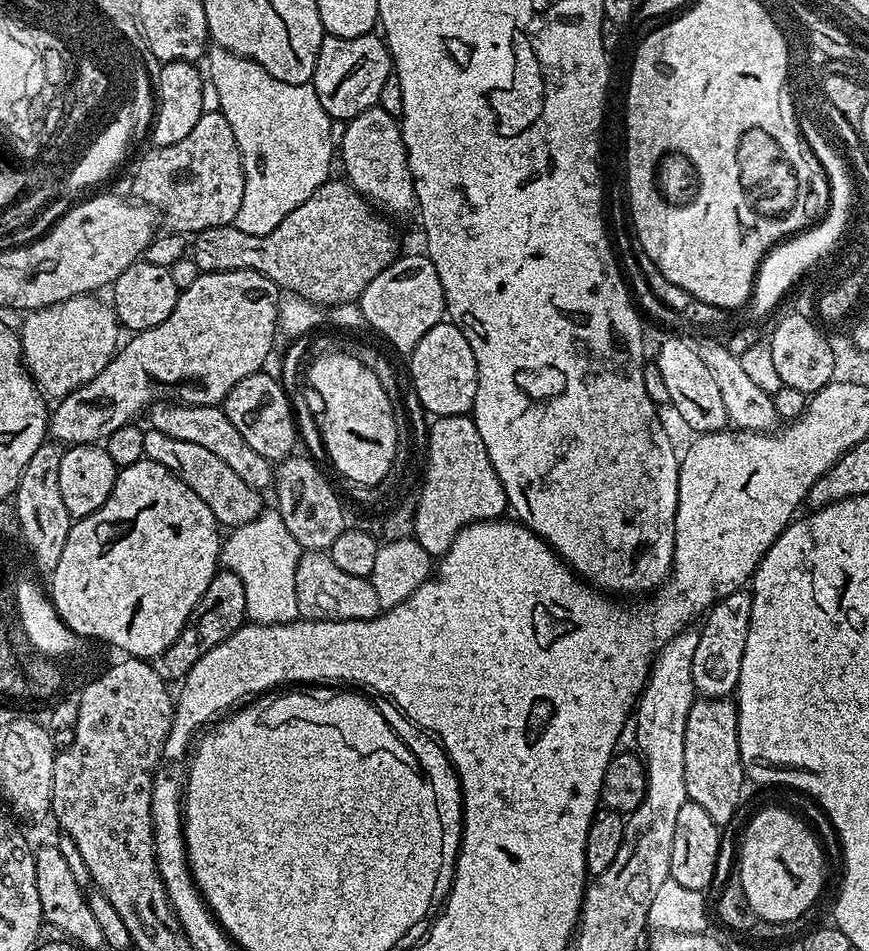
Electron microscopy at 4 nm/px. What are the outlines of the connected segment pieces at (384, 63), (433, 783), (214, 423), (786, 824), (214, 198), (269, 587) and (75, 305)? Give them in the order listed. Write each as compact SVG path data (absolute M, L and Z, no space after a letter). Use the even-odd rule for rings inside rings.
M369 34L358 38L325 35L310 83L318 94L318 102L322 102L322 110L326 110L333 121L347 122L367 108L379 105L382 86L386 86L393 72L392 55L379 35Z
M384 698L378 704L382 718L396 731L396 737L403 742L414 754L424 777L430 782L430 790L434 790L434 802L438 805L438 819L442 825L442 866L441 873L451 874L456 870L456 859L460 853L462 842L462 830L464 829L464 795L460 789L460 779L453 768L443 744L436 739L435 735L425 732L418 727L410 718L400 713L399 708L391 700Z
M156 402L151 405L147 416L149 415L148 420L152 423L149 425L155 431L182 442L194 442L196 445L210 450L210 454L218 454L218 458L222 458L222 462L226 462L226 466L230 466L230 470L234 470L234 474L238 474L238 478L242 478L242 482L246 482L246 486L257 490L273 487L273 461L262 458L262 454L258 454L258 450L253 450L247 444L246 438L242 438L242 434L234 426L234 422L230 422L230 418L226 418L223 407L215 404L171 403L160 405L160 402Z
M764 808L748 820L740 840L738 875L757 921L788 924L796 920L824 888L824 852L816 836L784 808Z
M204 113L182 142L153 147L151 151L136 168L131 195L157 213L164 212L164 220L173 233L195 234L235 221L238 206L242 206L244 167L234 130L230 130L230 122L222 113Z
M261 511L255 520L239 524L223 537L220 564L235 574L244 587L249 621L258 624L288 624L300 616L294 590L294 570L298 570L302 549L294 534L286 530L286 522L282 522L279 511L271 511Z
M92 294L75 296L23 317L24 325L19 325L18 335L24 366L45 397L69 396L94 379L121 347L122 325L116 319L116 311L96 299L100 298Z

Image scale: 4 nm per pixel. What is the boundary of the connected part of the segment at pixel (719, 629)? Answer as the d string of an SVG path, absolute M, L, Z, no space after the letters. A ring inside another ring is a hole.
M740 589L715 602L708 610L700 626L698 647L691 660L692 681L696 693L703 699L725 699L736 689L741 673L742 654L745 653L749 633L752 596L747 589ZM704 623L704 624L703 624Z

